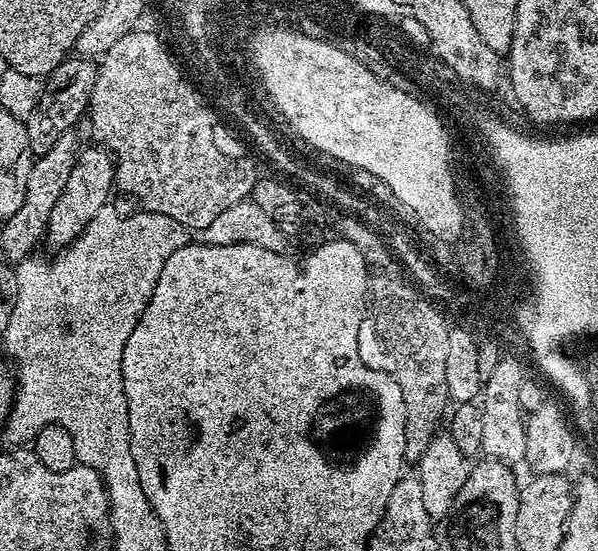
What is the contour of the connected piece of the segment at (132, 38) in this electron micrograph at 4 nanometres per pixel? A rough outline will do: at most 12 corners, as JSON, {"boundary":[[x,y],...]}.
{"boundary":[[153,37],[98,62],[114,185],[201,232],[260,175]]}

